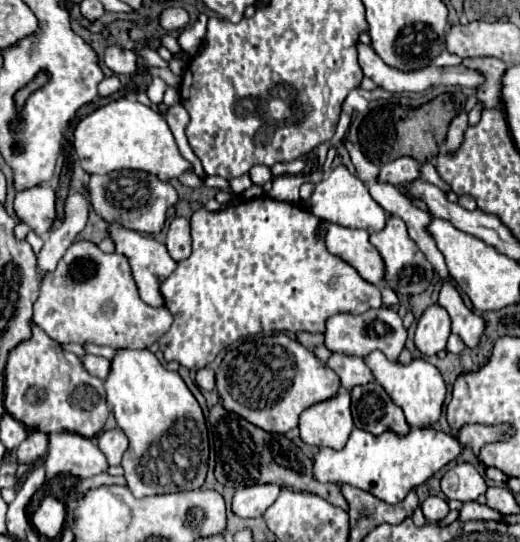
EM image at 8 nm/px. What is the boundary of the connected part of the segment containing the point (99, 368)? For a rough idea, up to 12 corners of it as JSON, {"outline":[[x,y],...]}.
{"outline":[[96,355],[82,357],[86,371],[104,381],[108,359]]}

